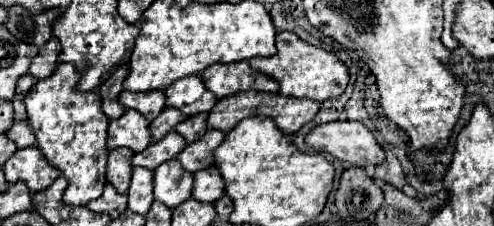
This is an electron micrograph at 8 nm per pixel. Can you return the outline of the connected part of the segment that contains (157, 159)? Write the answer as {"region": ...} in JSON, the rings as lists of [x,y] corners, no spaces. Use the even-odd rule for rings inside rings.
{"region":[[[172,130],[162,140],[152,142],[146,150],[134,154],[132,156],[132,166],[144,166],[148,170],[154,170],[160,162],[172,160],[184,146],[186,146],[184,138]]]}

